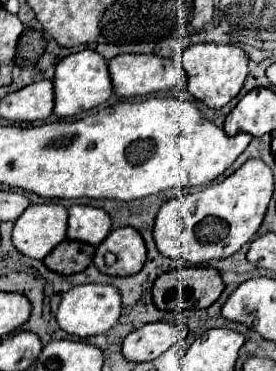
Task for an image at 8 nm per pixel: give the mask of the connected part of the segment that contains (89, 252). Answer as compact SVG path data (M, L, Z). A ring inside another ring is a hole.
M65 239L61 245L57 245L45 259L43 263L61 275L73 275L83 271L91 259L93 259L95 247L87 245L87 243L79 243L79 241L69 241Z

